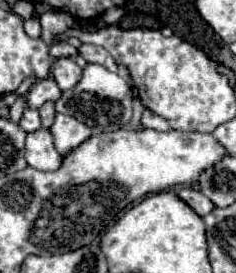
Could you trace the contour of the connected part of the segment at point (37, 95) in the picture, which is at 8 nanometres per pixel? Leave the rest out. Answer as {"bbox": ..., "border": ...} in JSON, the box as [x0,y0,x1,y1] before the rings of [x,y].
{"bbox":[27,76,61,108],"border":[[[49,76],[43,80],[37,80],[29,94],[27,94],[27,106],[29,108],[41,108],[43,102],[57,102],[61,98],[61,88],[57,86],[57,82]]]}

